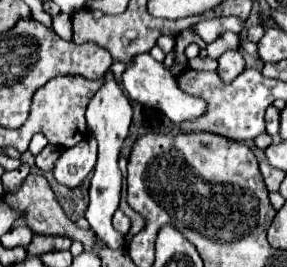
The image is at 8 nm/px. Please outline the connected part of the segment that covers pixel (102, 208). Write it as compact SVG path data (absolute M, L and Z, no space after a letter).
M106 72L102 88L90 100L86 120L88 120L90 134L98 142L98 162L90 182L90 206L86 210L86 220L90 222L90 228L94 230L94 234L102 238L110 248L124 248L124 236L112 228L112 214L118 210L120 184L122 184L122 174L118 168L118 152L130 128L132 106L130 106L130 100L124 96L122 88L118 88L118 82L112 72Z

